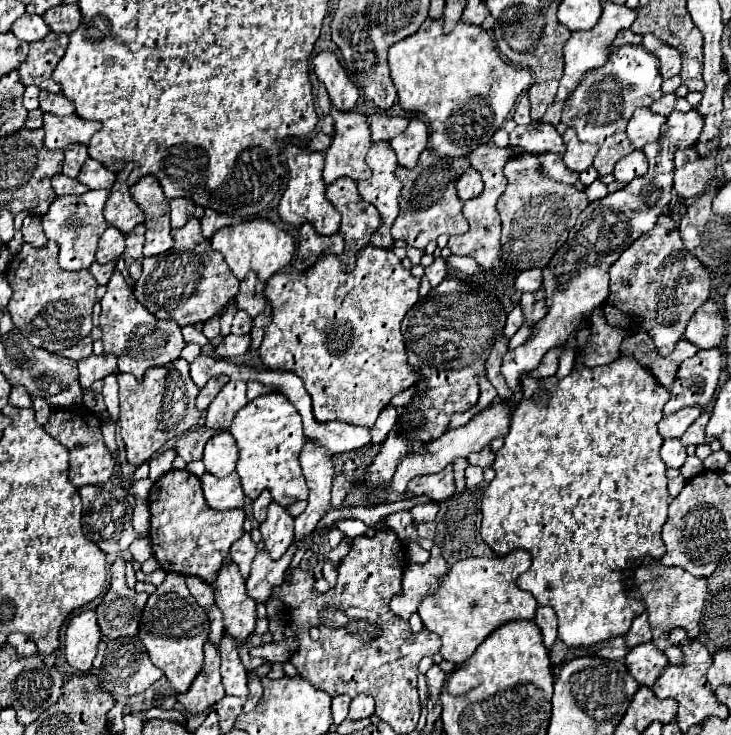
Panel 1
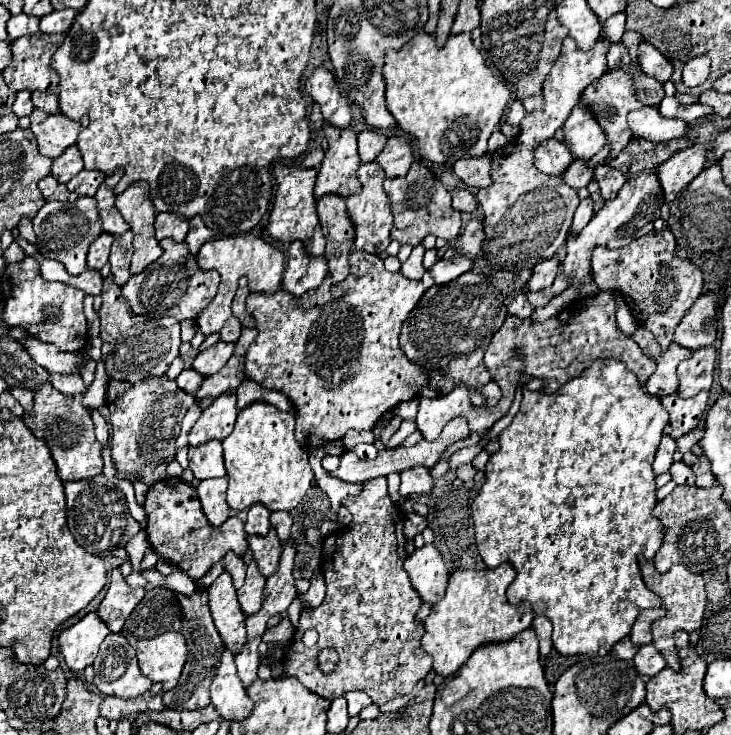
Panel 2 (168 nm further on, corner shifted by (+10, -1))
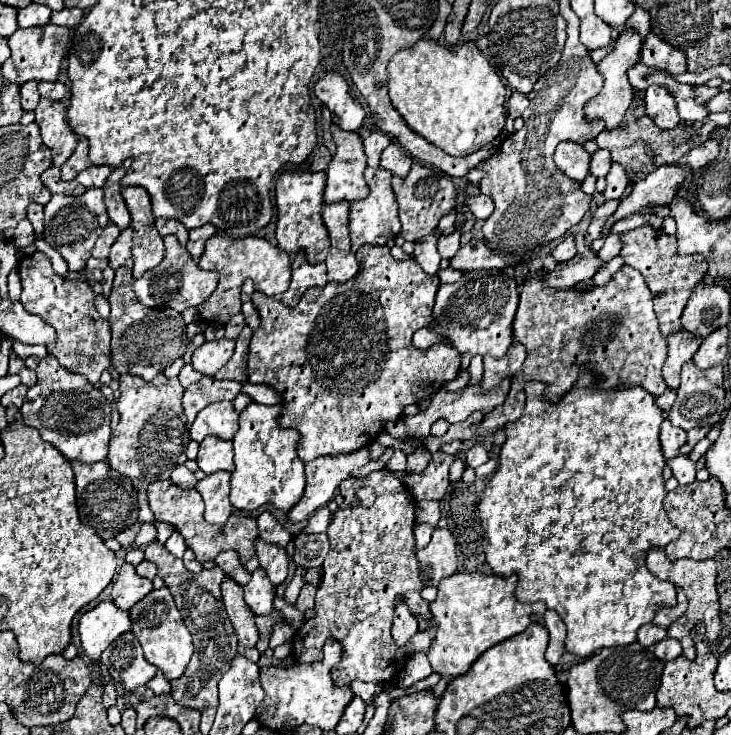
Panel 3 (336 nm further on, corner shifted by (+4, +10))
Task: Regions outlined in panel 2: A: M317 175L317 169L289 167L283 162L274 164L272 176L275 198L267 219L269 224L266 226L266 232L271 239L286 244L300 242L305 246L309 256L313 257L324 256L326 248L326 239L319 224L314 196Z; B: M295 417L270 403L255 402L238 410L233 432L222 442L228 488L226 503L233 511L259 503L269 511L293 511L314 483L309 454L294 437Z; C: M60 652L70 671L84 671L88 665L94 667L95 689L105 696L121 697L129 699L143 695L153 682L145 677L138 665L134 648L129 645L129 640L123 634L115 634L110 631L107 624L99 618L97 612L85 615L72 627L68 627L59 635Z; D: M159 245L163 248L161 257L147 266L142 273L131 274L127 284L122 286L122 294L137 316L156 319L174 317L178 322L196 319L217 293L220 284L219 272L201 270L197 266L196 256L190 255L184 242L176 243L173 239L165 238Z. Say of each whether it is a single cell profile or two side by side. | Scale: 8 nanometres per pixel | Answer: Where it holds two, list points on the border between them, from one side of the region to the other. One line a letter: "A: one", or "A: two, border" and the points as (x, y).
A: one
B: one
C: two, border (111, 633), (100, 643), (92, 664)
D: one

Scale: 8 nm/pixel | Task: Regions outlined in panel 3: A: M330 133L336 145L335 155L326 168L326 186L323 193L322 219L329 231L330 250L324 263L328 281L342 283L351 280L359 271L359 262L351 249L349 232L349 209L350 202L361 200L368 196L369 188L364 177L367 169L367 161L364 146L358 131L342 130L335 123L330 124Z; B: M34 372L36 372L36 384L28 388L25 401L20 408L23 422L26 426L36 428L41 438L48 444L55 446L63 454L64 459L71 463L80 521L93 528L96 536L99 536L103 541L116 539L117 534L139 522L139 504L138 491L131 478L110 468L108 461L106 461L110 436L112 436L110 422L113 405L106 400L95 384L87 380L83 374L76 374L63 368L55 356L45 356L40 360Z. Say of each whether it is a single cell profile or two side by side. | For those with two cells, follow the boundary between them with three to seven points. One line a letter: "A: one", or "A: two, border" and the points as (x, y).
A: two, border (324, 203), (331, 203), (341, 199), (345, 199), (349, 203)
B: two, border (105, 461), (84, 463), (74, 460), (71, 463)

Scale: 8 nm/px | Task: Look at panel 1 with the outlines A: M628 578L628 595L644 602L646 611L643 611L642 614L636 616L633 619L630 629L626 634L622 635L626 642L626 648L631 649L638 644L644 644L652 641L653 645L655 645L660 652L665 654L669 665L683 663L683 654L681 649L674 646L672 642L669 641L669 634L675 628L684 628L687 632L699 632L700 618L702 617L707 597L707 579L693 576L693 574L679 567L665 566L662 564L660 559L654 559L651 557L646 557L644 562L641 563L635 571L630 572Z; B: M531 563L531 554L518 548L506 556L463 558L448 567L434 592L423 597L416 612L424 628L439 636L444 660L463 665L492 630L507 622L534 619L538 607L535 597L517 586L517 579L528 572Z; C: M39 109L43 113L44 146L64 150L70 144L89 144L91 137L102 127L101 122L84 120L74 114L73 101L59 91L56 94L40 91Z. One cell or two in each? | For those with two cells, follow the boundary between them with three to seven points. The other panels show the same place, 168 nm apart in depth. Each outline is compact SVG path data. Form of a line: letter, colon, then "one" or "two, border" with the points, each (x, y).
A: two, border (646, 611), (649, 626), (652, 640)
B: one
C: two, border (44, 113), (59, 116), (73, 113)

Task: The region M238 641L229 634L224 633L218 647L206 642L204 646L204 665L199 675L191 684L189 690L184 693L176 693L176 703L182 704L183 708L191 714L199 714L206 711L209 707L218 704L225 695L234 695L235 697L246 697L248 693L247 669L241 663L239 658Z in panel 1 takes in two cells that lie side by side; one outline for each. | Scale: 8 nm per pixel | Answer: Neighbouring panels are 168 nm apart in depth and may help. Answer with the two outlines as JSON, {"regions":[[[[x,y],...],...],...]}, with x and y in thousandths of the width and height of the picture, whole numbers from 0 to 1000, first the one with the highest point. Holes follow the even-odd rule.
{"regions":[[[[306,861],[298,876],[301,890],[301,918],[309,946],[337,948],[339,943],[338,910],[327,895],[326,872]]],[[[282,873],[279,879],[279,905],[272,918],[252,943],[241,943],[241,956],[261,971],[272,971],[293,962],[309,946],[301,918],[301,890],[298,880]]]]}

